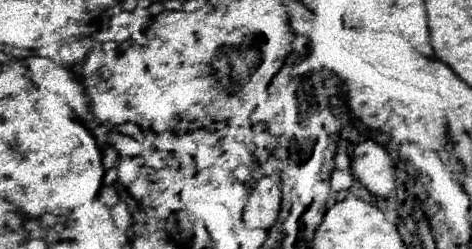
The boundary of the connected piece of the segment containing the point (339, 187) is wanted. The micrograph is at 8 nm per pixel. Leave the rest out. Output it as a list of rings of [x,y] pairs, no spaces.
[[[334,169],[332,177],[330,177],[330,189],[332,189],[334,193],[344,191],[344,189],[350,187],[350,181],[352,181],[350,171],[338,171],[338,169]]]

